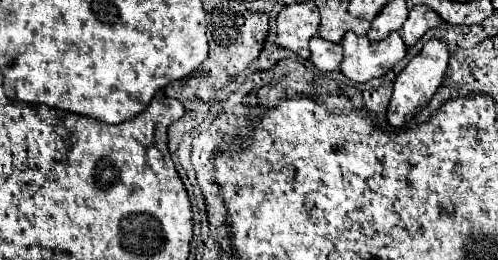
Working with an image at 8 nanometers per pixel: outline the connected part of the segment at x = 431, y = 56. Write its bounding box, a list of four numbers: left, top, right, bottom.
[387,40,449,128]

